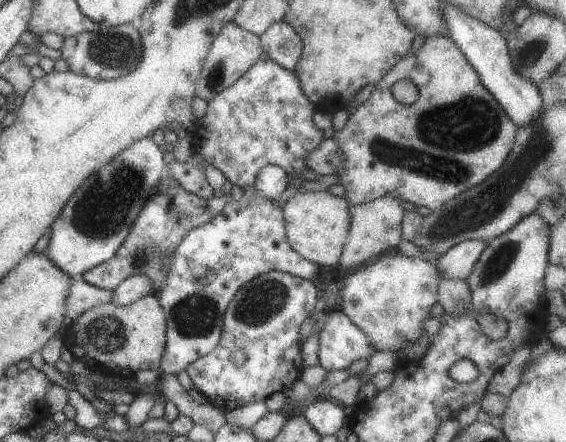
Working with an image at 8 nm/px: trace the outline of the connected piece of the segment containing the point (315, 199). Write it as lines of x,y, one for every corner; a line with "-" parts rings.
326,191
296,192
281,206
285,237
290,248
318,266
335,266
339,261
349,227
349,202

